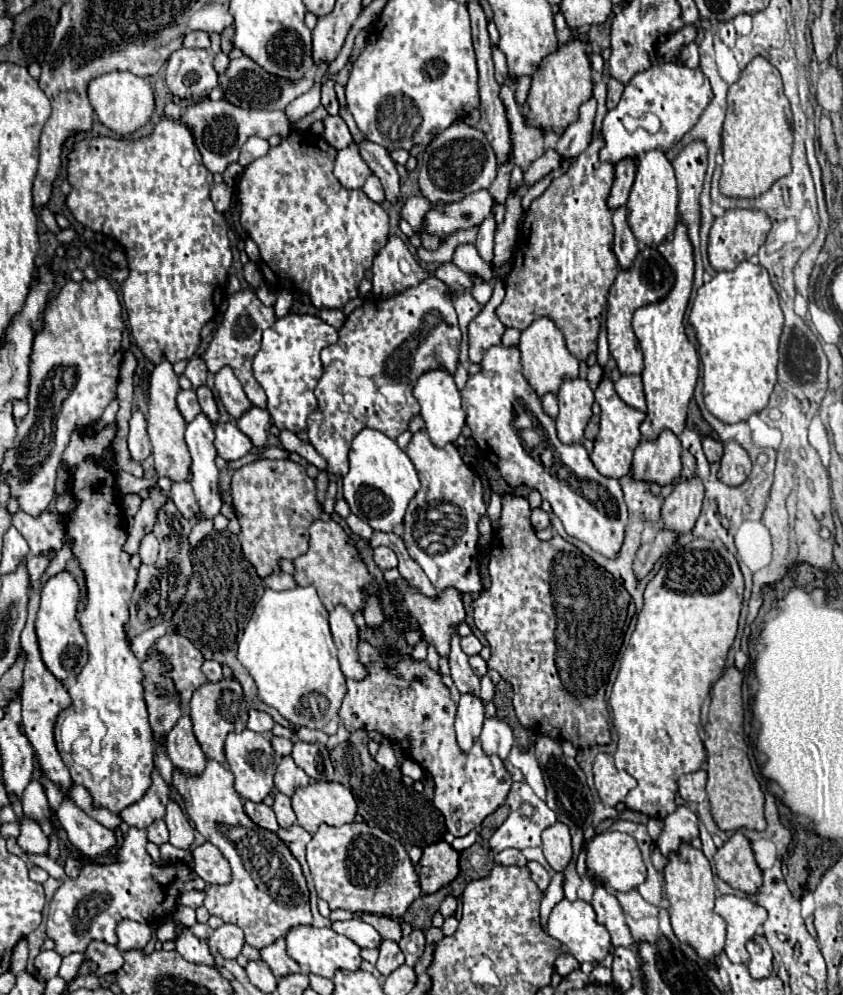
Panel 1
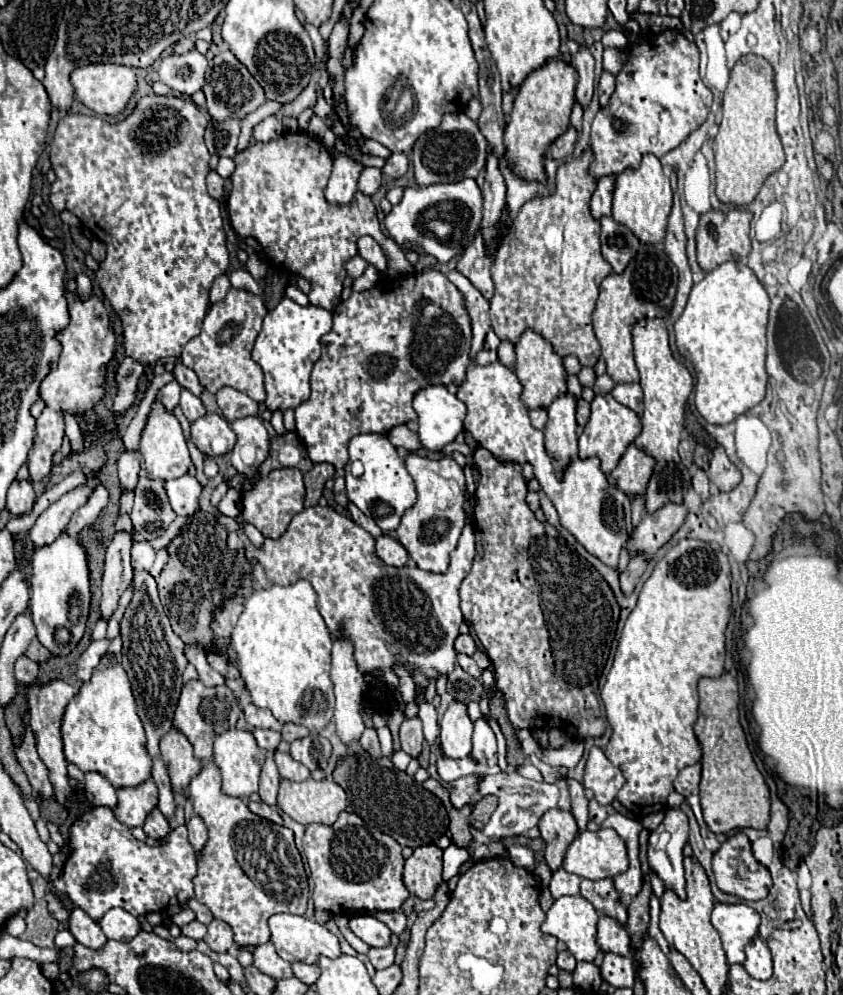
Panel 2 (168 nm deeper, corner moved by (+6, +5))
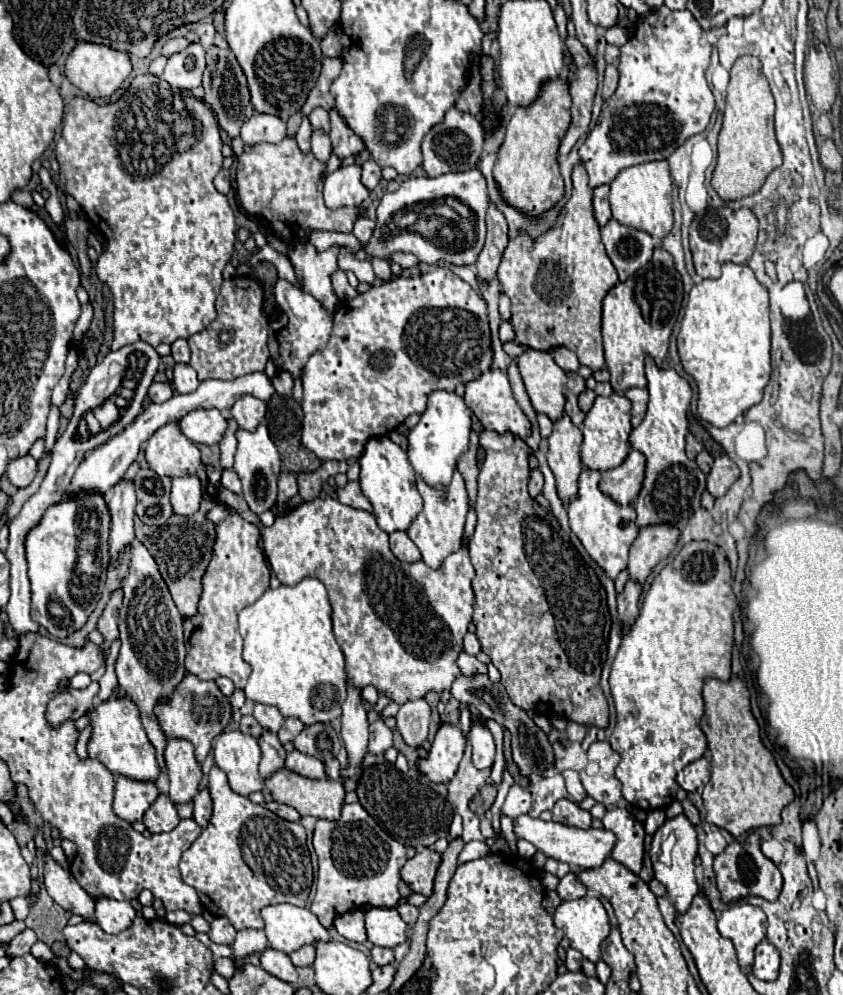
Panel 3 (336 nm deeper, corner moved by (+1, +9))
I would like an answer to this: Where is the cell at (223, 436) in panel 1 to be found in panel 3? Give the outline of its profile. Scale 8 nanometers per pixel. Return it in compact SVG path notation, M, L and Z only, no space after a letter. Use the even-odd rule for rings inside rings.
M195 410L179 420L179 428L191 442L215 446L223 440L227 420L219 410Z

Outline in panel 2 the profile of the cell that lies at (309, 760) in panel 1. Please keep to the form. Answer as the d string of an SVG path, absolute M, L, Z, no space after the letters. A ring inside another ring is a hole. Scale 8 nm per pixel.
M312 736L294 740L290 744L290 754L292 754L294 760L302 762L306 768L310 768L310 770L316 770L318 768L318 762L316 762L316 758L312 754Z

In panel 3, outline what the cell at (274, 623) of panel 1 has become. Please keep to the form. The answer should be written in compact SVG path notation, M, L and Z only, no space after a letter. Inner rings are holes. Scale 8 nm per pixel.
M303 578L295 586L279 586L265 594L239 614L239 632L245 640L243 660L251 666L251 676L245 686L245 696L259 704L277 706L281 714L299 718L305 726L331 722L341 716L341 704L347 696L345 688L345 656L331 630L331 606L325 586L315 578Z

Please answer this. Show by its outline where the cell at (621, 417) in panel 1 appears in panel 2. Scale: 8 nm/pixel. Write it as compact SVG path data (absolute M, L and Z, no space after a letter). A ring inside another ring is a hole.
M604 394L604 396L596 396L592 400L592 414L590 414L590 420L588 424L584 426L584 432L580 434L580 458L586 460L586 458L592 458L592 456L598 456L600 462L602 462L602 472L604 474L610 474L624 450L628 448L628 444L634 442L634 438L640 434L642 430L642 424L640 424L640 418L624 404L616 402L612 398L612 394Z

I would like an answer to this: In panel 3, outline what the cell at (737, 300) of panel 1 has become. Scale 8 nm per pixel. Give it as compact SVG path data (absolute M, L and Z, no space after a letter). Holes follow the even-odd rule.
M723 264L723 274L717 280L701 280L693 286L689 294L689 304L681 322L677 336L677 348L681 364L689 376L695 378L699 388L697 410L699 416L719 428L731 424L739 414L759 404L763 398L763 388L771 376L771 326L769 292L755 278L747 264Z

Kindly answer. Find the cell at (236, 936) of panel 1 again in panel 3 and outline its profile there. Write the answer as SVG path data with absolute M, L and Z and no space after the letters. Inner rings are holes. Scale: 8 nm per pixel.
M215 918L215 920L211 922L209 938L211 938L215 944L227 944L227 946L231 946L233 940L235 940L235 934L237 934L237 930L229 924L227 918Z

